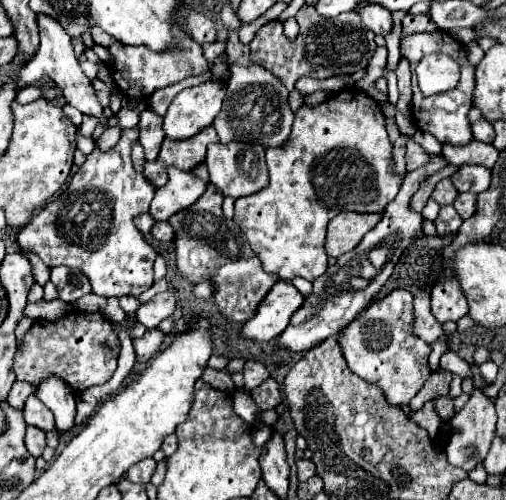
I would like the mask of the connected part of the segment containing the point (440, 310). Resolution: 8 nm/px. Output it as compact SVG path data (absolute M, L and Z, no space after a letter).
M444 269L444 277L432 289L432 315L440 321L458 321L468 313L468 301L462 293L460 283L454 277L454 271Z

